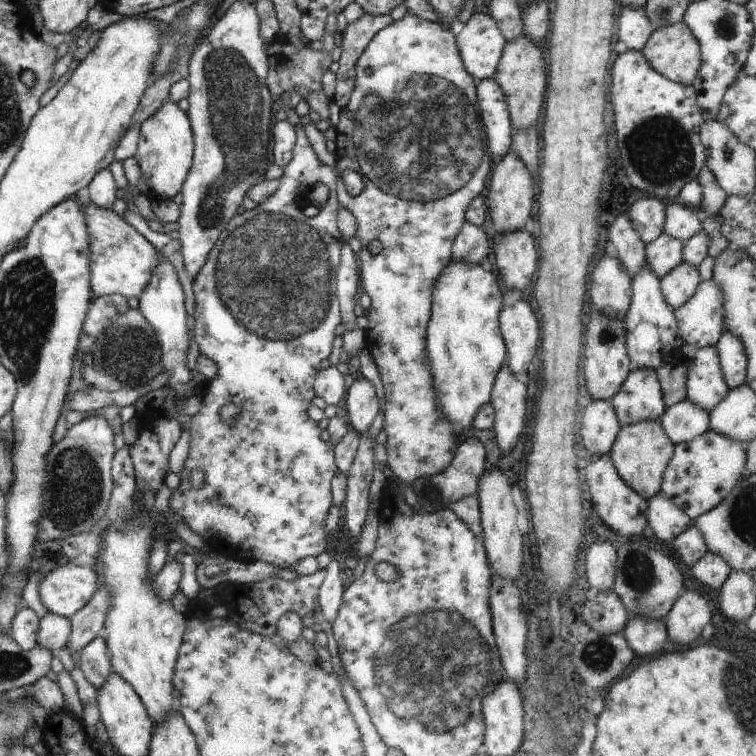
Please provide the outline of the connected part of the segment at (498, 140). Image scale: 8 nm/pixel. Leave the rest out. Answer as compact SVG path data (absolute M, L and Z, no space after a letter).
M493 78L477 83L476 104L487 134L488 152L494 162L511 150L511 132L514 128L505 98L501 86Z

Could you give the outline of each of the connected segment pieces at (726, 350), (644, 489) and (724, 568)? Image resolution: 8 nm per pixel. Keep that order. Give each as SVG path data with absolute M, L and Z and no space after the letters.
M724 332L716 343L715 349L729 390L746 384L747 356L741 341L733 334Z
M642 421L619 430L609 457L621 479L636 494L648 500L659 494L663 474L666 465L672 458L674 449L675 444L664 432L660 421Z
M707 551L690 570L690 572L694 572L694 578L700 584L704 584L716 592L723 587L731 571L730 565L720 555L710 551Z

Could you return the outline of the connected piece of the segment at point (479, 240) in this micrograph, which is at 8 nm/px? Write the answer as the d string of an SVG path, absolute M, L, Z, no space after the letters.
M466 221L460 229L460 234L453 240L451 258L452 261L486 264L489 250L490 242L483 227Z

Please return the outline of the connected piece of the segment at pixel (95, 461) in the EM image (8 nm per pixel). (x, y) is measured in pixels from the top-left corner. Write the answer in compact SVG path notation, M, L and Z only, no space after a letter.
M102 413L84 417L80 422L67 427L64 437L52 445L46 455L47 481L43 494L43 513L38 540L62 540L70 535L87 533L96 520L102 518L108 508L113 482L111 466L115 452L114 432Z

